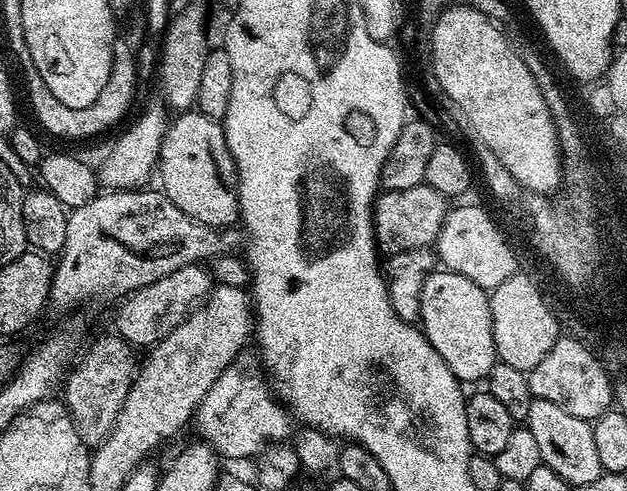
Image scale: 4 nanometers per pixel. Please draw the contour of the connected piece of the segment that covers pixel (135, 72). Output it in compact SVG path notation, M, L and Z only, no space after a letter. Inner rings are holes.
M119 39L115 42L115 58L109 71L109 80L106 81L105 88L101 90L101 95L97 95L97 99L89 103L89 107L80 109L65 107L65 103L61 103L55 98L53 91L45 87L45 79L41 79L41 103L30 101L29 109L53 136L68 137L71 141L79 141L82 137L95 137L98 133L113 128L130 111L131 104L135 101L135 88L138 85L139 69L135 66L135 57L123 39Z

